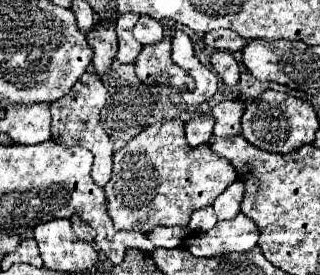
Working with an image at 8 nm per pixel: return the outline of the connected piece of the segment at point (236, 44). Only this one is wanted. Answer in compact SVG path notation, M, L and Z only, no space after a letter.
M219 28L219 30L211 30L205 34L205 44L213 50L225 50L225 52L239 52L247 40L245 38L239 38L239 34L235 34L233 30L225 30L225 28Z

